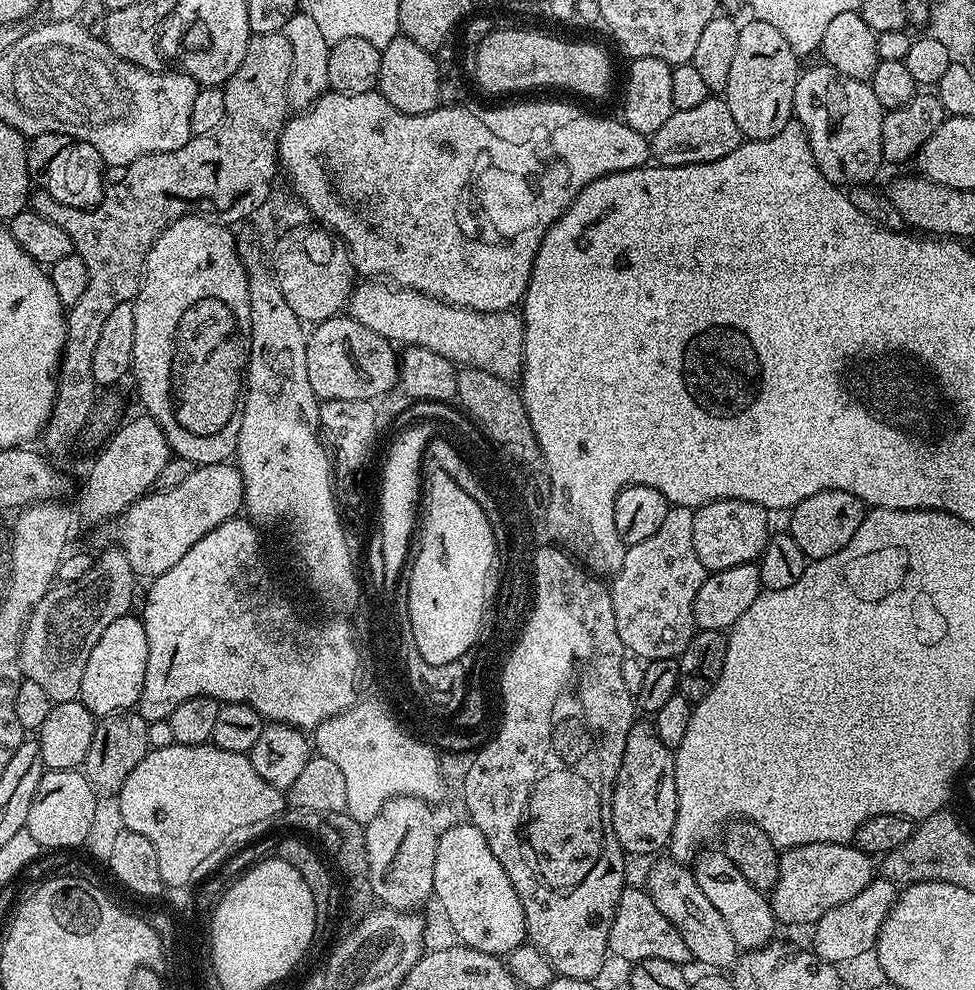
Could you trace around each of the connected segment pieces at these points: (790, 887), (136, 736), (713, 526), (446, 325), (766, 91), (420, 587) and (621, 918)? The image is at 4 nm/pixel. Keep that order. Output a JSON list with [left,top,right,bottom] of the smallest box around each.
[[770,843,873,925],[82,711,148,797],[694,500,769,572],[346,278,524,382],[722,19,798,140],[406,467,497,666],[608,886,692,966]]

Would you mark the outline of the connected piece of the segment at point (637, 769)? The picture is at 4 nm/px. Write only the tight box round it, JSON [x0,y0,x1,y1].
[612,723,676,856]

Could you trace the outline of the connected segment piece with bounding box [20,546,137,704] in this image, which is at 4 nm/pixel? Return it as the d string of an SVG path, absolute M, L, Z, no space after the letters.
M112 546L109 552L97 555L92 567L74 582L57 583L34 606L22 634L20 665L24 678L42 686L53 702L61 704L77 699L82 686L82 673L86 671L86 658L94 650L106 626L118 618L129 615L134 604L132 587L137 577L132 575L128 553Z

